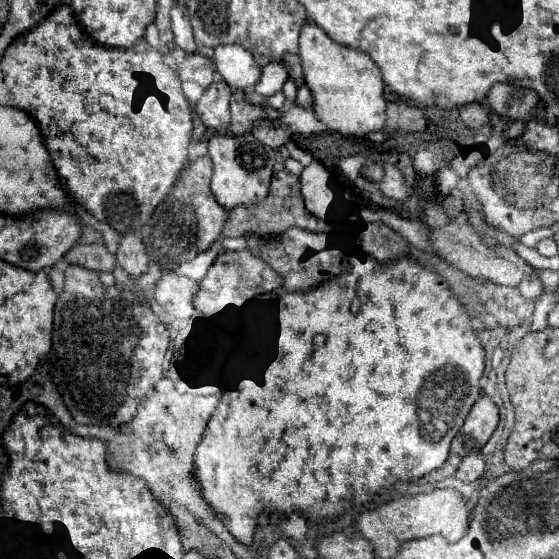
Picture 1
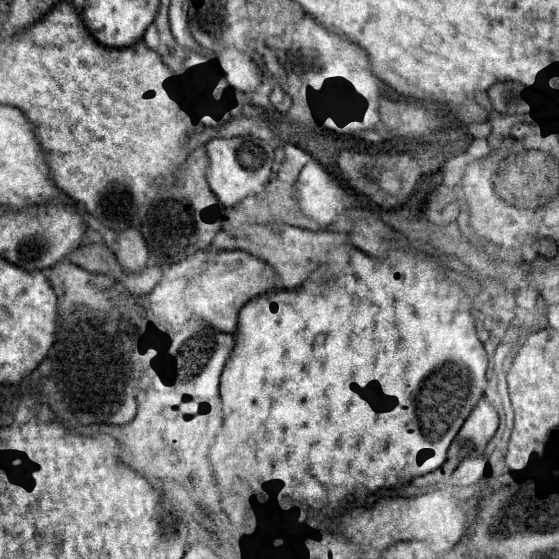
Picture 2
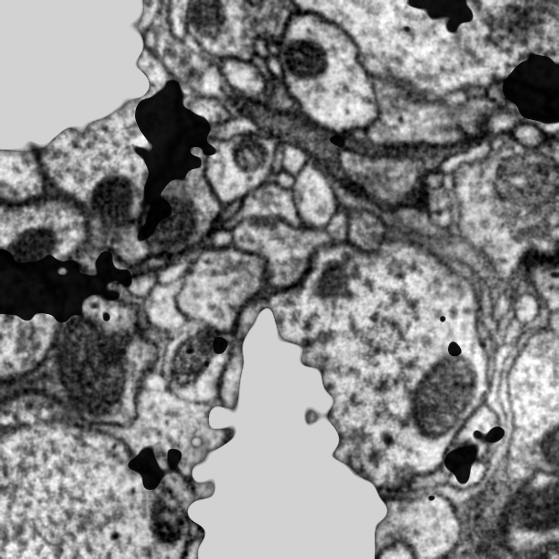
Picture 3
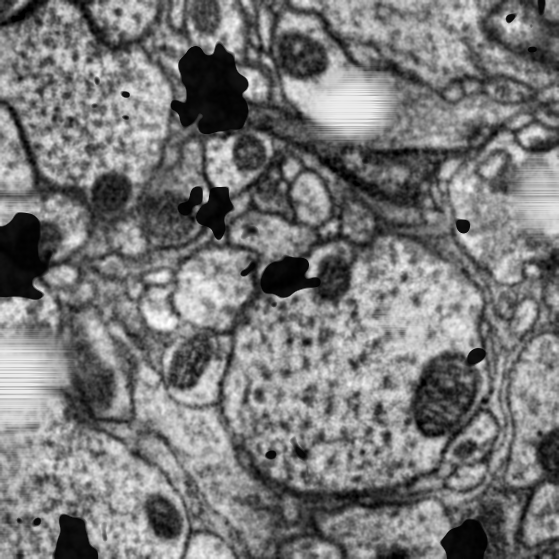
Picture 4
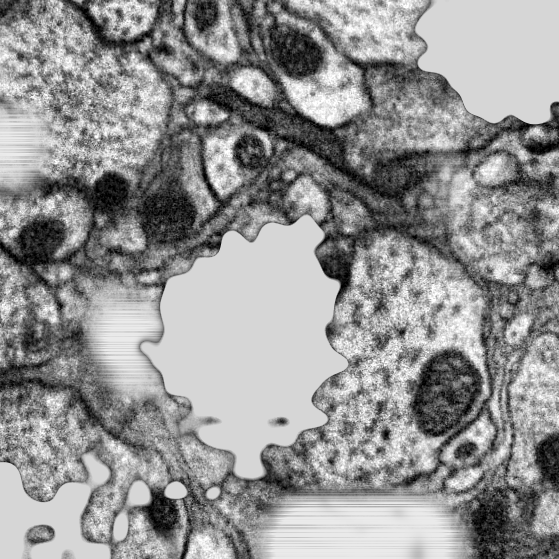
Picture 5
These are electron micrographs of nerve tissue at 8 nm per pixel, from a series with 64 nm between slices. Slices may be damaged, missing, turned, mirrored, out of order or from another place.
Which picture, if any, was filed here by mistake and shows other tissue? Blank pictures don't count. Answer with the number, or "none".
none

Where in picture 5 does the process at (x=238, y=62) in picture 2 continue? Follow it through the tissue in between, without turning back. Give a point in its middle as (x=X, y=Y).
(x=251, y=82)

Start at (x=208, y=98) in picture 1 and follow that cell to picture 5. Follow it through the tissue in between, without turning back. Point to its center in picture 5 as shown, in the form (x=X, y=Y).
(x=204, y=114)

